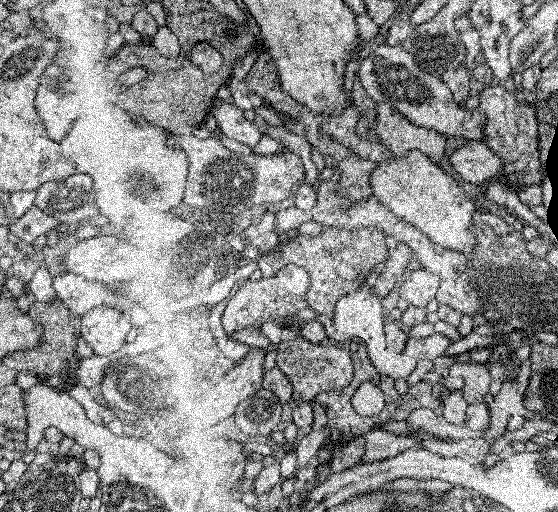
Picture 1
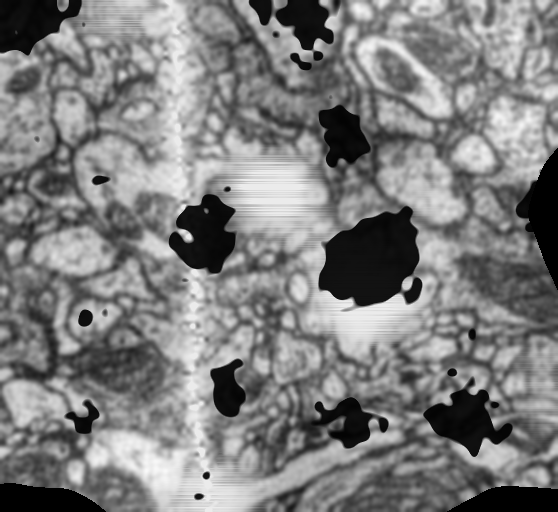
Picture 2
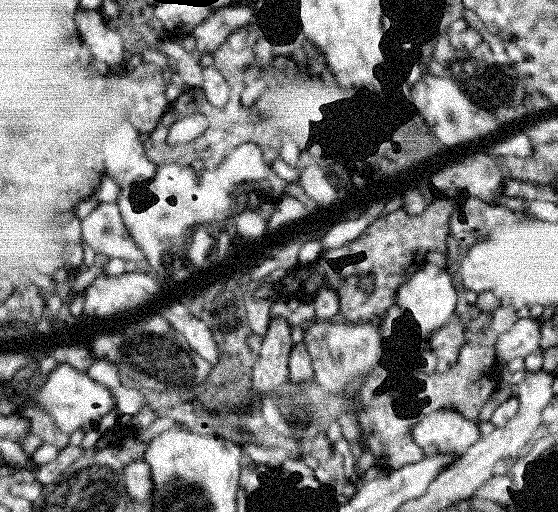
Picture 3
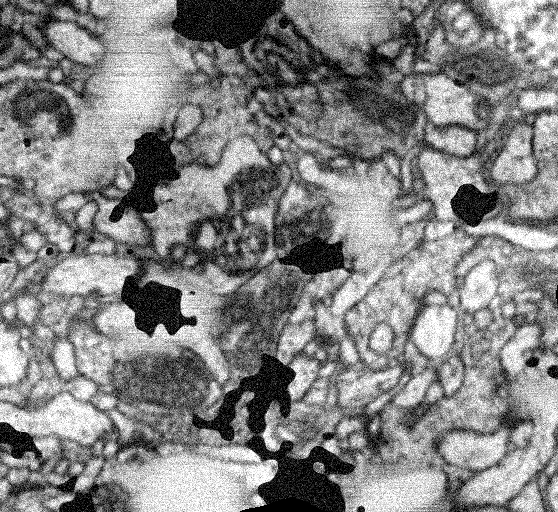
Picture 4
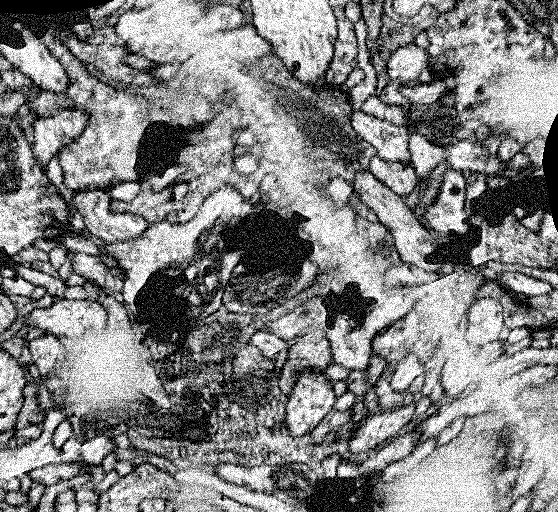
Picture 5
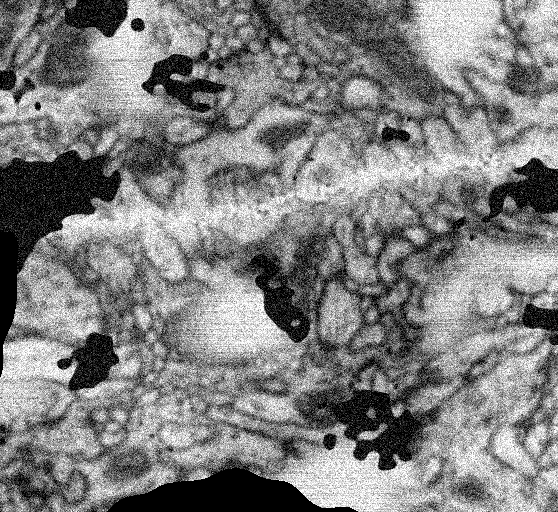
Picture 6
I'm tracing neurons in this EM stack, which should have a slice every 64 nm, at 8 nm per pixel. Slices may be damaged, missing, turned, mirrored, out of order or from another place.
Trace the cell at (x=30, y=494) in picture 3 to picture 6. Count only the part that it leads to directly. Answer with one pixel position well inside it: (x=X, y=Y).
(x=110, y=439)

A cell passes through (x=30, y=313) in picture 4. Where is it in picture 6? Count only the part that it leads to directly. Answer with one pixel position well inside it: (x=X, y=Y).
(x=113, y=266)

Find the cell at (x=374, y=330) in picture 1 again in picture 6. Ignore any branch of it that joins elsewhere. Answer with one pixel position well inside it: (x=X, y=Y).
(x=490, y=302)

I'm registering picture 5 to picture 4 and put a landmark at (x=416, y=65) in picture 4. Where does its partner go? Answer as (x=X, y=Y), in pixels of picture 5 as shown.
(x=374, y=108)

